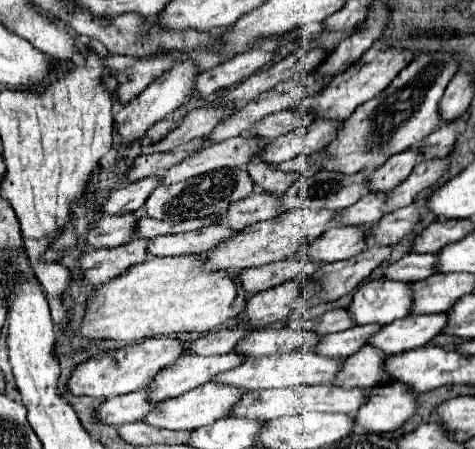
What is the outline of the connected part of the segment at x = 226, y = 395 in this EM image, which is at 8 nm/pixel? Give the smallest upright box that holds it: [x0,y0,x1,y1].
[144,383,244,431]

